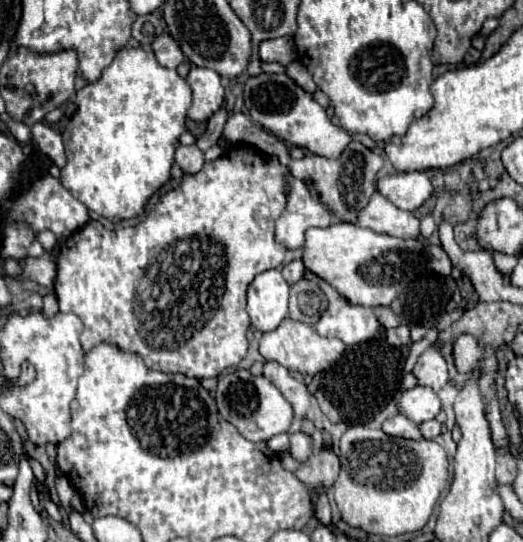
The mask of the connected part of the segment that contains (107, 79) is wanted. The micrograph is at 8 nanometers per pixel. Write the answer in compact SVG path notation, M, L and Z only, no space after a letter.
M142 45L120 49L114 61L102 71L100 79L86 83L76 93L76 111L62 131L68 159L60 169L62 185L90 211L112 223L144 213L148 199L172 179L170 169L174 165L174 153L180 145L178 139L186 131L190 101L192 93L186 79L180 77L176 69L158 65L152 51L146 51Z

